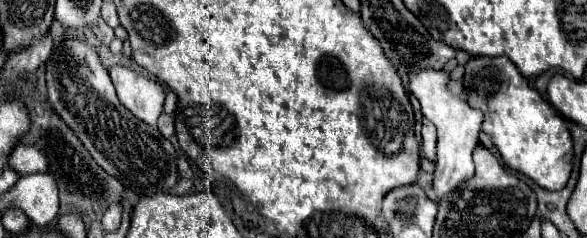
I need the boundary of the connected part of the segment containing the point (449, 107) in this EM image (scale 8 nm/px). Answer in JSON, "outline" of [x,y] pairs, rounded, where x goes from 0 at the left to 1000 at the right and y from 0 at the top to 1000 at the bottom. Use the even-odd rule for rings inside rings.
{"outline":[[[719,290],[716,307],[695,307],[695,357],[702,399],[719,441],[719,483],[733,500],[743,525],[746,550],[746,676],[743,676],[743,727],[739,727],[739,794],[746,828],[763,819],[784,761],[797,761],[807,727],[804,685],[804,634],[814,609],[814,559],[821,525],[821,475],[804,458],[797,424],[770,399],[763,382],[763,307],[743,298],[743,290]]]}

